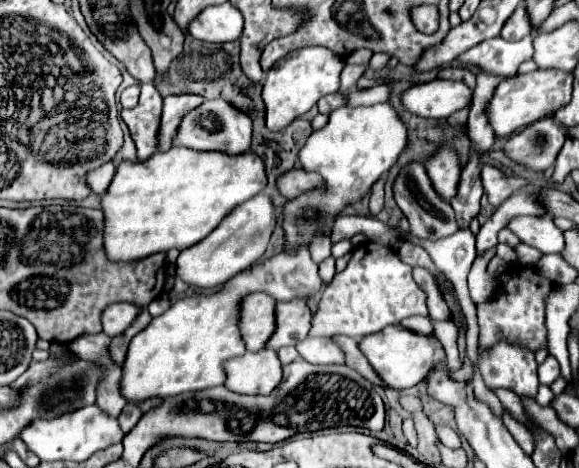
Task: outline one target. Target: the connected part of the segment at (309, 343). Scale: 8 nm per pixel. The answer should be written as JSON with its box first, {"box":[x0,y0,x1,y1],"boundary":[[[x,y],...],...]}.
{"box":[296,336,344,364],"boundary":[[[306,336],[296,344],[300,356],[312,364],[344,364],[342,348],[326,336]]]}

